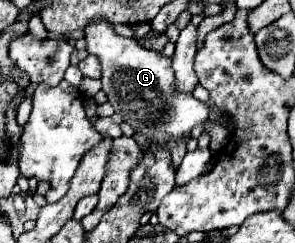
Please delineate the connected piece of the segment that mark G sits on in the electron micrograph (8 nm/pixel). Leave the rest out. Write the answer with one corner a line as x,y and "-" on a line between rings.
97,19
89,27
85,27
85,41
87,51
95,55
101,63
103,91
107,93
107,99
113,105
115,113
119,113
123,121
129,123
133,131
143,139
165,141
173,165
177,167
187,153
187,143
191,139
193,127
209,119
209,109
205,107
205,103
195,99
191,93
181,95
181,91
175,91
169,57
159,51
149,51
141,47
131,37
115,35
113,25
109,25
107,21

